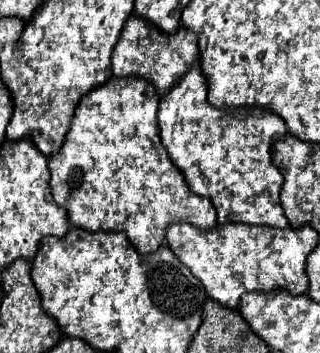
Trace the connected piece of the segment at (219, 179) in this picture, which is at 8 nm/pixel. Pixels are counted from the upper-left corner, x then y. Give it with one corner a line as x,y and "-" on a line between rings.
194,64
186,72
186,76
168,92
168,96
164,96
160,100
158,126
160,126
162,144
164,144
170,160
184,174
184,180
194,194
200,194
200,196
206,196
212,200
212,204
218,210
218,226
226,226
230,222
246,222
246,224
256,224
256,226
288,228
290,224
288,224
284,210
280,206
280,200
278,200
284,178
282,178
282,172
272,164
274,142
282,136
286,136
286,132
288,132
284,120
280,116
276,116
274,112
258,110
258,108
218,110
218,108
210,106
206,94
208,94
208,86
204,82
200,66

